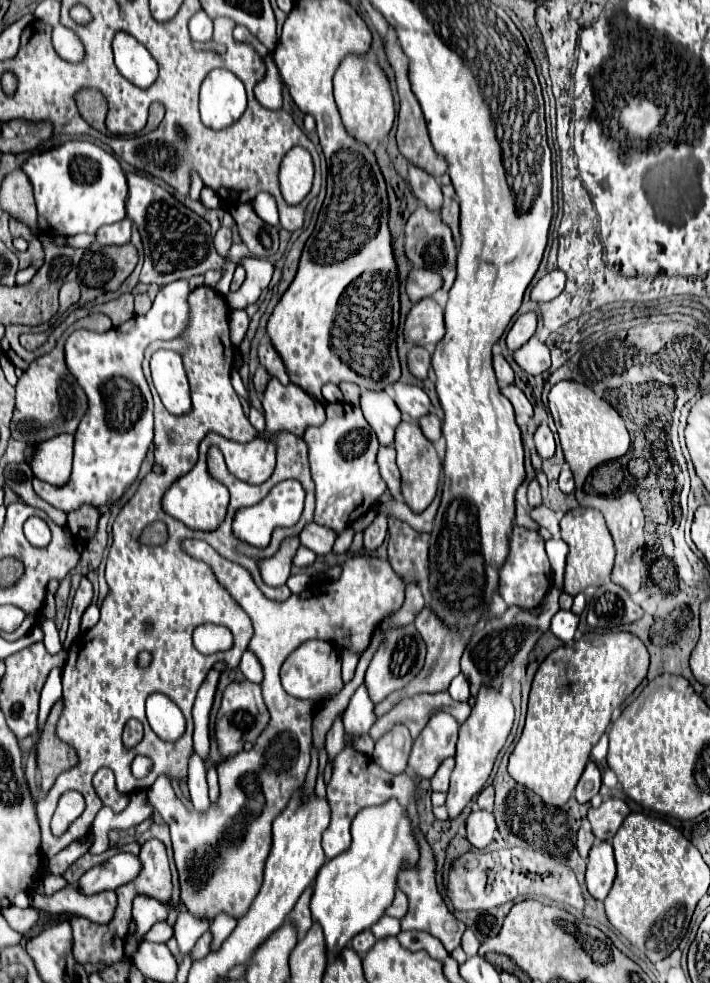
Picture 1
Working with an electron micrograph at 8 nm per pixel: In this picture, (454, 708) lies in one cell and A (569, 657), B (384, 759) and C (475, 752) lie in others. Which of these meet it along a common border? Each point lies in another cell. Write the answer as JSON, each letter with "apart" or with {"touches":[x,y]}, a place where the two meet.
{"A":"apart","B":{"touches":[396,726]},"C":{"touches":[467,717]}}

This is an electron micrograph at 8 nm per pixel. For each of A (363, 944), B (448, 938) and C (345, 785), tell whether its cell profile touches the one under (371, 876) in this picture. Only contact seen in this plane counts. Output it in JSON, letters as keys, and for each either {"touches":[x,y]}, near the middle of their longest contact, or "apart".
{"A":{"touches":[358,934]},"B":{"touches":[417,847]},"C":{"touches":[363,810]}}

